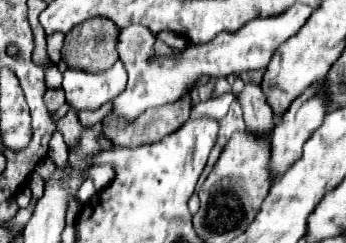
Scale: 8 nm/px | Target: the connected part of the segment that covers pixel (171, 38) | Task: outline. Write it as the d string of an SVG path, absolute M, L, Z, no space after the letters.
M162 31L158 33L156 37L165 42L168 46L171 46L171 48L175 48L179 51L183 51L186 48L186 38L181 34L171 31Z

